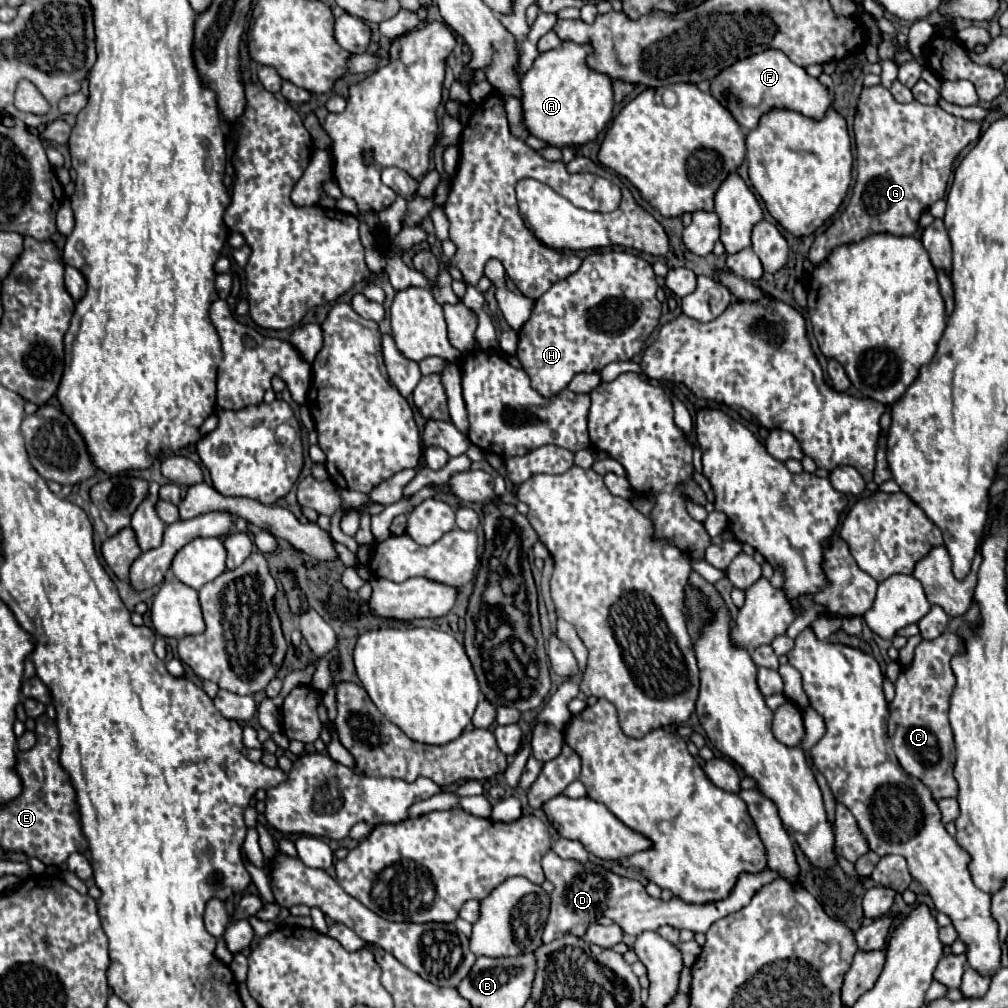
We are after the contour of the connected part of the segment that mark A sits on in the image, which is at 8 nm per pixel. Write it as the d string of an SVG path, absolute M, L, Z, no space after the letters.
M562 42L560 50L548 50L542 52L532 68L522 76L522 108L524 108L524 122L532 136L538 136L540 140L548 142L550 146L562 148L562 146L580 146L590 140L594 140L604 126L612 118L614 108L614 92L612 92L612 80L610 76L592 70L586 64L586 58L592 54L590 44L576 44L576 42Z

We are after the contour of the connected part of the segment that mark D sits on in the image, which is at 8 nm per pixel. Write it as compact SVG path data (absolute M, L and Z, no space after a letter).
M552 850L542 858L542 868L546 878L554 884L554 892L550 894L552 906L550 906L550 916L544 926L542 942L548 944L560 936L572 934L572 936L584 936L586 928L596 922L600 916L606 916L614 920L624 934L640 936L646 930L658 930L660 926L672 926L672 928L688 928L692 932L706 932L716 920L742 910L752 896L766 884L774 882L780 874L776 870L770 870L768 866L756 874L752 872L742 872L732 888L732 892L716 902L706 902L706 904L690 904L684 902L676 896L672 896L668 902L656 900L648 896L646 888L638 880L628 880L622 876L616 876L610 870L604 870L602 866L588 862L588 864L576 864L574 860L564 860L556 856Z

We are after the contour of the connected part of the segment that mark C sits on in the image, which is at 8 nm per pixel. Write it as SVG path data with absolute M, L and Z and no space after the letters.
M944 632L936 640L924 640L916 646L916 660L904 668L894 682L896 696L890 704L888 736L902 768L924 782L934 800L956 798L958 784L952 774L954 770L954 738L948 724L948 700L954 688L954 676L950 658L956 652L964 652L962 638L954 632Z

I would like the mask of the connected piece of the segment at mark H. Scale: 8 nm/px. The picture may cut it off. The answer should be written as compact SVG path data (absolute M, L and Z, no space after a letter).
M602 250L584 258L578 272L552 284L552 288L534 304L532 316L518 332L518 360L528 374L532 388L544 396L552 398L562 392L570 380L580 372L600 372L610 362L626 362L638 356L644 348L646 338L658 326L662 304L656 298L658 282L652 266L624 250Z

